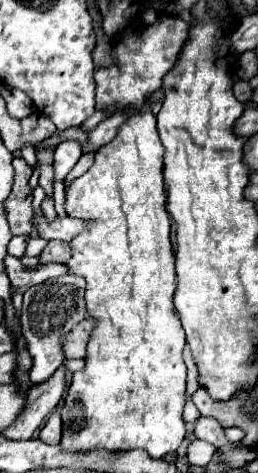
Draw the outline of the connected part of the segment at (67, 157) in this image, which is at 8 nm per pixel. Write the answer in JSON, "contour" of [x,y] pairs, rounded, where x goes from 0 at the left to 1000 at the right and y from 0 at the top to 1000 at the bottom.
{"contour":[[[287,296],[267,302],[236,302],[221,309],[209,323],[209,385],[248,383],[264,366],[291,351],[318,328],[314,307]]]}

